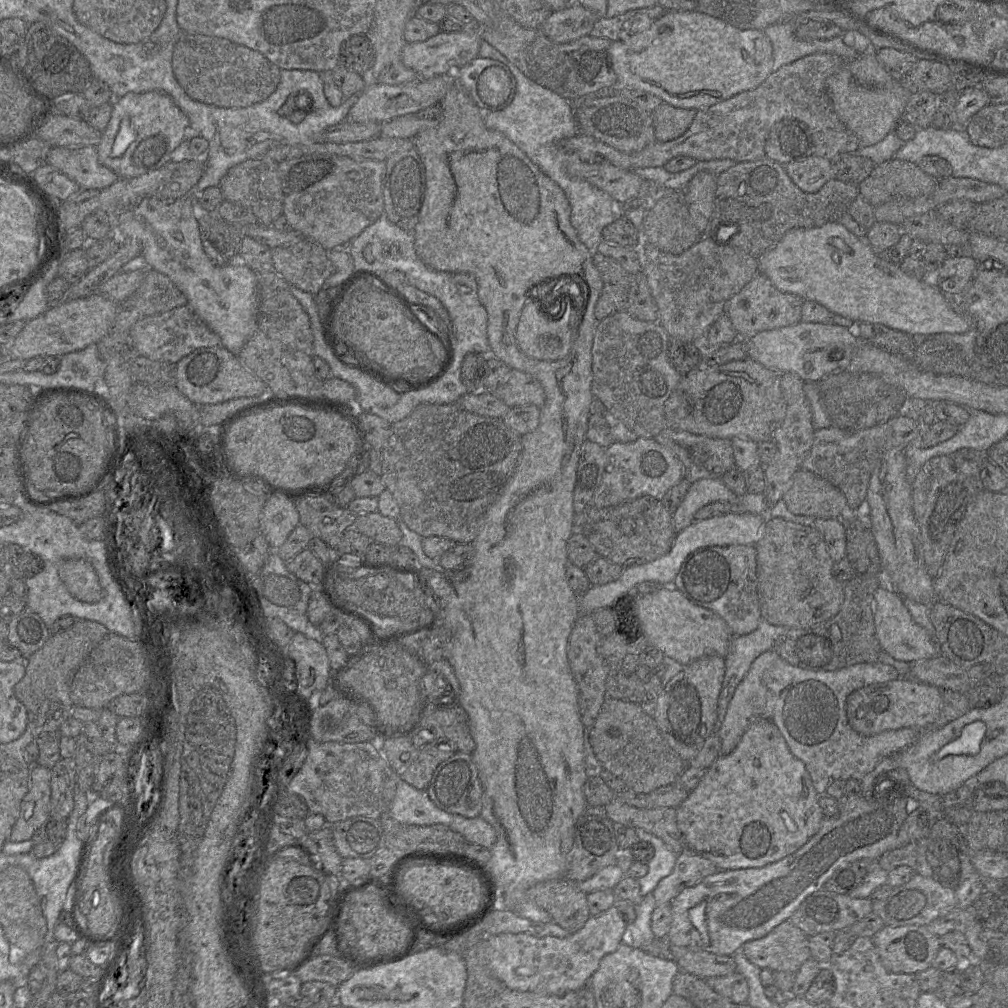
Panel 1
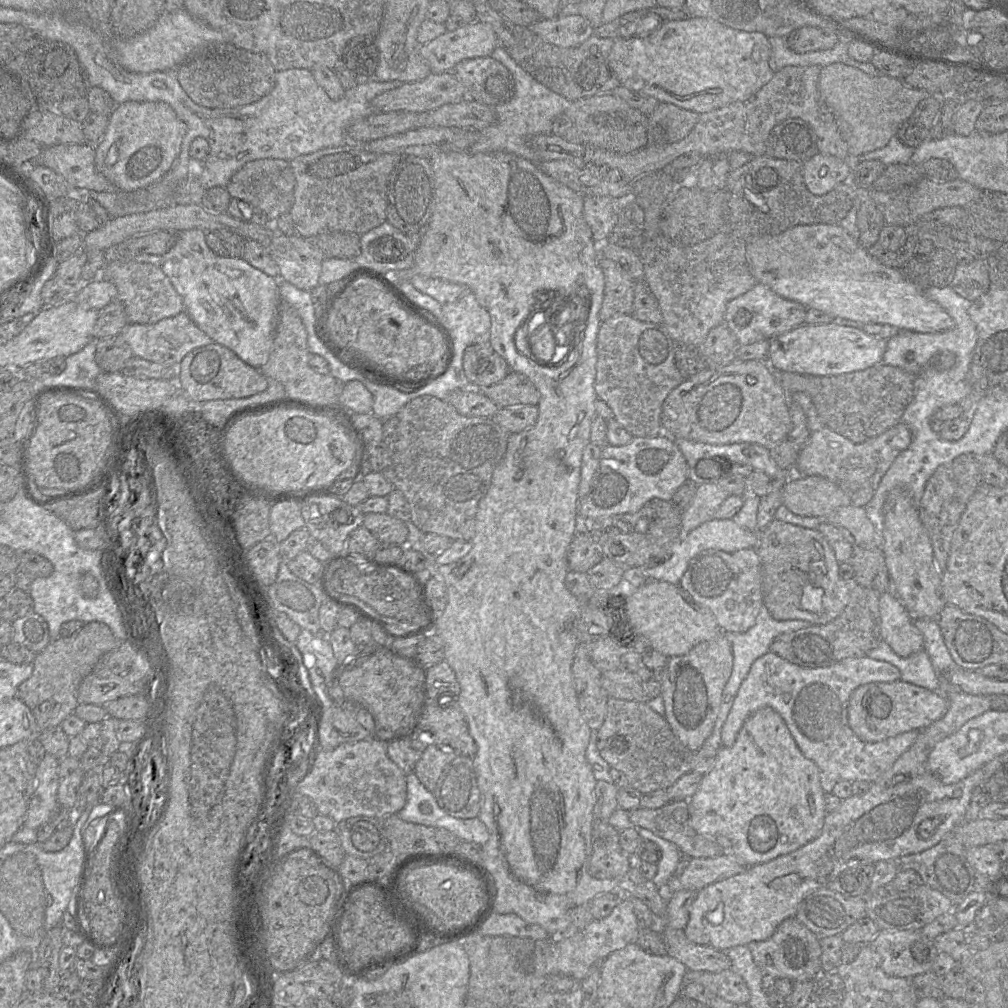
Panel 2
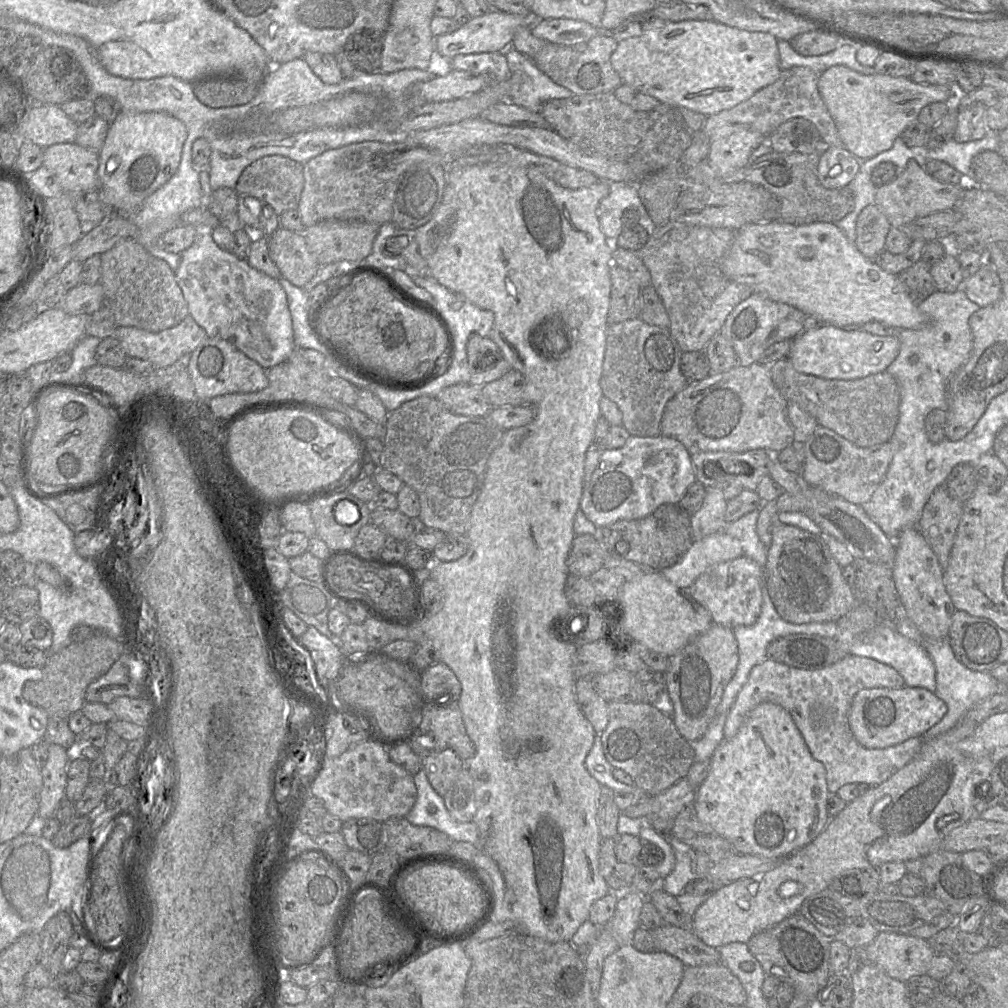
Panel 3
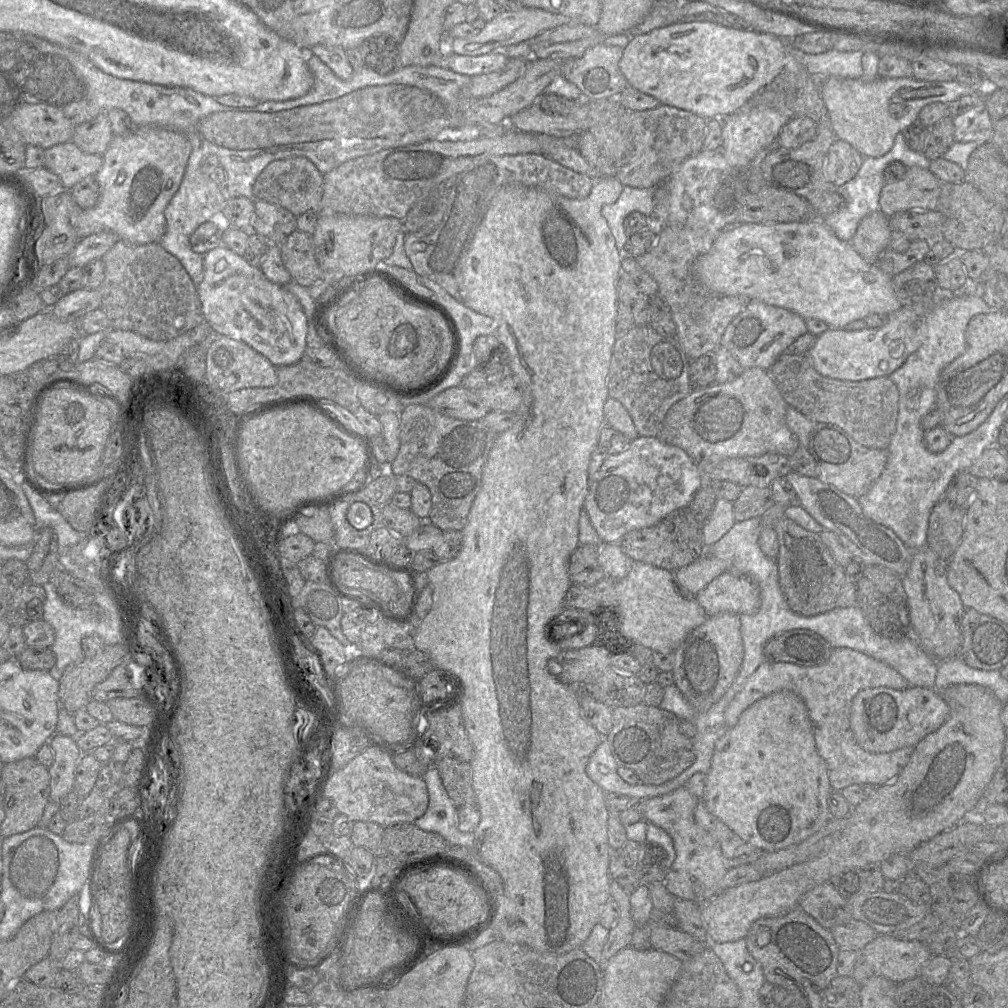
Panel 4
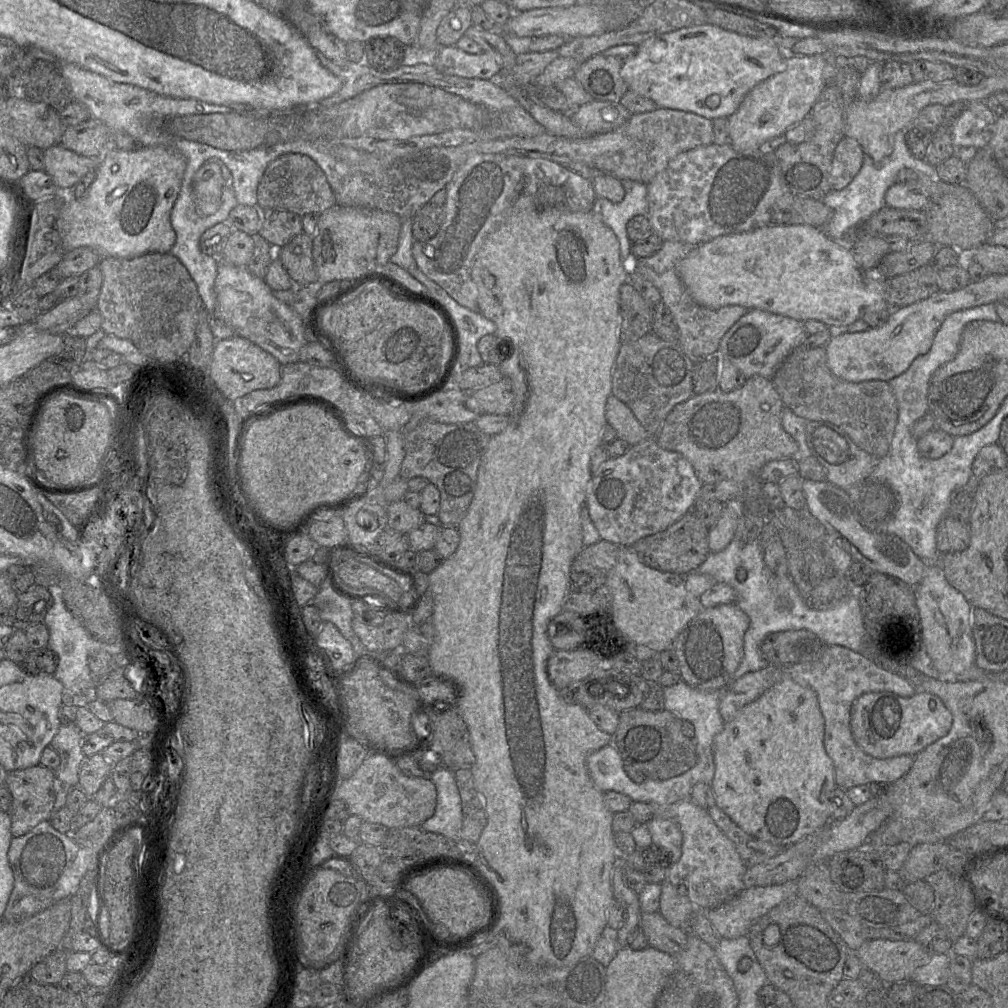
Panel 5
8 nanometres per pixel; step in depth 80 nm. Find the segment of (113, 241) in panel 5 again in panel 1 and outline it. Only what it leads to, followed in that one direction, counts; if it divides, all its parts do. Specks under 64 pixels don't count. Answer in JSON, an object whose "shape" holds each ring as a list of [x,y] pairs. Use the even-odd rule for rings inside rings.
{"shape":[[[158,91],[129,92],[113,101],[111,118],[97,146],[98,158],[119,178],[132,178],[151,172],[171,161],[172,153],[184,140],[188,125],[188,117],[170,96]]]}

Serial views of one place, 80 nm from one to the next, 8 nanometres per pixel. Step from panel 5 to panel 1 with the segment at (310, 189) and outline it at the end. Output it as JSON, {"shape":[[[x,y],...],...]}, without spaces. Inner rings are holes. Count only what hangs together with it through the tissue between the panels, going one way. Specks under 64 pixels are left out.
{"shape":[[[263,157],[244,161],[231,168],[222,178],[219,187],[224,200],[239,204],[250,210],[257,218],[258,224],[270,227],[283,215],[284,194],[278,175],[278,164]]]}

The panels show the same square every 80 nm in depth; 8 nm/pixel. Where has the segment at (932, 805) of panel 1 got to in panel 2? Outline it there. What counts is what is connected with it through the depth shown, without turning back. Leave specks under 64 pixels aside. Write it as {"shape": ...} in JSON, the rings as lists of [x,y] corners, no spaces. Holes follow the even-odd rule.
{"shape":[[[981,767],[954,784],[944,784],[927,770],[892,786],[873,783],[865,794],[845,798],[836,811],[827,813],[820,833],[805,845],[770,861],[749,866],[742,873],[713,882],[698,890],[690,907],[688,922],[683,929],[685,935],[694,943],[719,951],[767,939],[783,920],[794,917],[799,903],[808,893],[826,887],[841,870],[857,864],[875,864],[878,861],[898,859],[937,845],[956,826],[965,821],[965,813],[973,791],[984,782],[985,775]]]}

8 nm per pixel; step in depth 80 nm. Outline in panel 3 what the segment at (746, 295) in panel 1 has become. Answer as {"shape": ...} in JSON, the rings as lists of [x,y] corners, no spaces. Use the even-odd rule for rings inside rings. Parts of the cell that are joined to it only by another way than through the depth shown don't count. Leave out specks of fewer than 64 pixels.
{"shape":[[[753,292],[727,317],[720,333],[731,343],[742,366],[761,362],[764,351],[778,342],[793,340],[805,330],[807,315],[801,310]]]}

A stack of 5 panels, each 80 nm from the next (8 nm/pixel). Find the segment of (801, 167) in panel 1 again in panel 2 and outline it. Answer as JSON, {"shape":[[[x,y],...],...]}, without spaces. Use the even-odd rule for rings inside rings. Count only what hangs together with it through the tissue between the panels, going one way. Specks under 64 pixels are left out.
{"shape":[[[818,153],[803,163],[802,175],[808,190],[817,196],[845,182],[851,174],[848,159]]]}

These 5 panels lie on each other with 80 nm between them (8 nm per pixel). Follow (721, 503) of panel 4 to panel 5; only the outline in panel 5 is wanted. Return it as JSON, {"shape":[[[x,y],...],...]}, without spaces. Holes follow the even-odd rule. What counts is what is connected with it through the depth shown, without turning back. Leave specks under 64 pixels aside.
{"shape":[[[740,502],[723,503],[721,517],[709,530],[709,549],[716,553],[723,551],[735,538],[740,514],[743,514],[743,505]]]}

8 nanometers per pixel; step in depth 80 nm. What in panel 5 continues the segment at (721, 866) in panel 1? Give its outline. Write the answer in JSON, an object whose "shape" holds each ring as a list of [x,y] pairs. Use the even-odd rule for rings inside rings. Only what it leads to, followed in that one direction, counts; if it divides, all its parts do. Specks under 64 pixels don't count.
{"shape":[[[783,679],[744,706],[713,741],[715,774],[711,786],[716,806],[746,833],[784,848],[826,827],[832,820],[829,795],[837,786],[834,764],[824,746],[825,719],[816,692]]]}

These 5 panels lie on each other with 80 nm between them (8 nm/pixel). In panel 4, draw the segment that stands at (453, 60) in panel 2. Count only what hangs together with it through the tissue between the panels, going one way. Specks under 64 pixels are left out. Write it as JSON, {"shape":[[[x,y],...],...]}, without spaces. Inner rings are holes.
{"shape":[[[523,7],[517,11],[503,11],[486,22],[477,34],[467,38],[452,38],[450,40],[450,53],[478,56],[493,51],[504,51],[510,45],[531,41],[543,31],[572,21],[564,15],[551,13],[539,8]]]}

